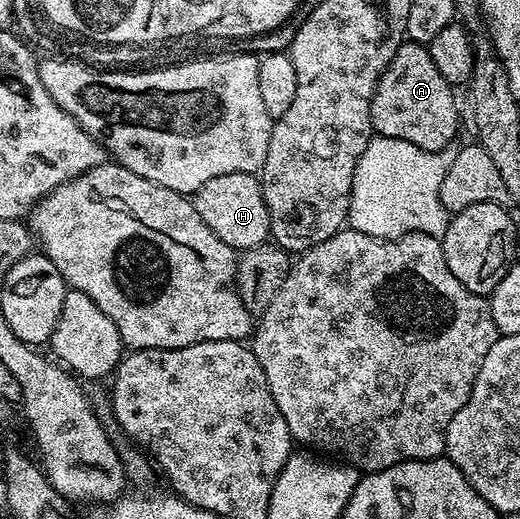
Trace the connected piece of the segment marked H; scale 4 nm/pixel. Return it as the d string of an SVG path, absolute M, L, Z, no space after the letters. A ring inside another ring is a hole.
M230 172L230 176L214 176L214 180L206 180L206 184L202 184L202 188L191 195L190 201L198 216L202 216L206 228L210 228L218 240L233 250L243 252L251 246L262 246L269 241L272 232L270 212L266 208L260 179L256 174Z

